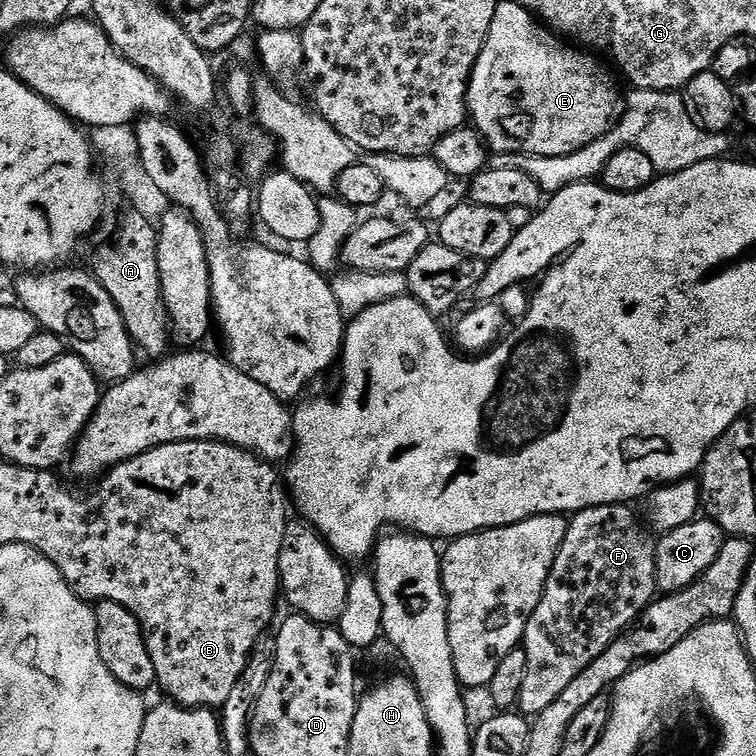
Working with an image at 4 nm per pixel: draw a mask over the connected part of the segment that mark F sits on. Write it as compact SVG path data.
M607 504L587 508L568 520L568 533L554 558L542 598L524 631L526 678L522 678L519 711L525 717L539 717L570 682L590 666L621 635L628 623L652 603L657 595L656 546L645 521L631 512L628 504Z

